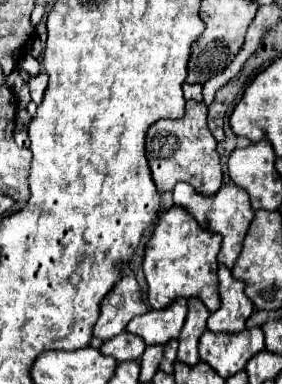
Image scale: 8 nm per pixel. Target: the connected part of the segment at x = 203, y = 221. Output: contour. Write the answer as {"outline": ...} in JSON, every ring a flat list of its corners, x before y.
{"outline":[[178,183,174,187,174,203,186,207,196,217,196,221,202,227,212,229,214,233,222,235,222,249,218,253,218,261,224,263,226,267,232,267,236,263,240,251,242,251,242,239,246,235,246,229,248,229,252,217,254,217,254,211,252,211,252,205,250,205,250,197,246,195,246,191,236,187,234,183,226,183,226,185,222,185,218,189,218,193,206,197,206,195,196,193,192,185]]}

